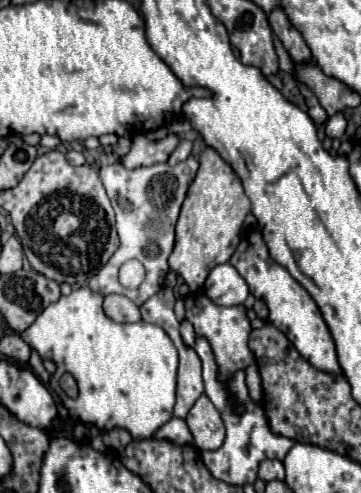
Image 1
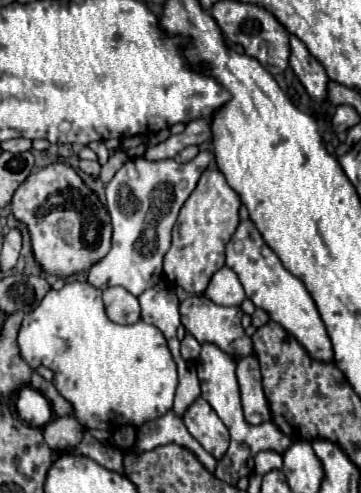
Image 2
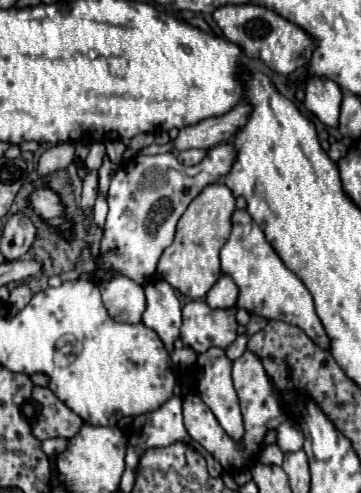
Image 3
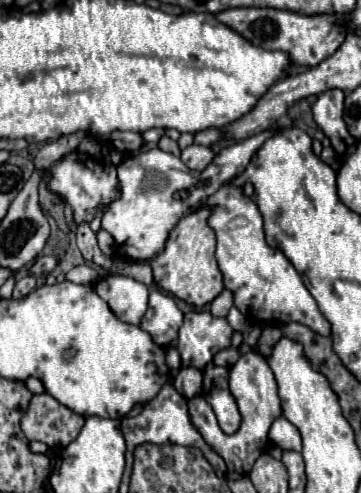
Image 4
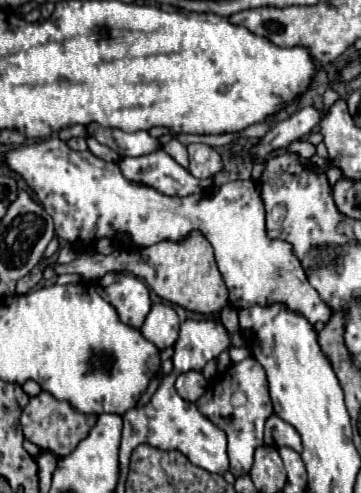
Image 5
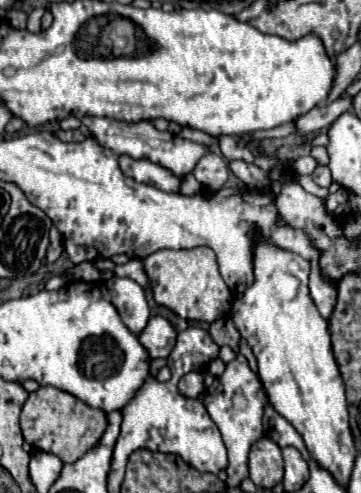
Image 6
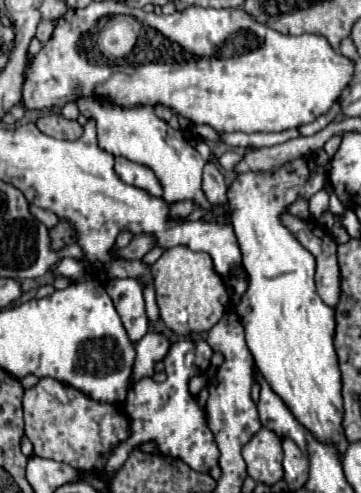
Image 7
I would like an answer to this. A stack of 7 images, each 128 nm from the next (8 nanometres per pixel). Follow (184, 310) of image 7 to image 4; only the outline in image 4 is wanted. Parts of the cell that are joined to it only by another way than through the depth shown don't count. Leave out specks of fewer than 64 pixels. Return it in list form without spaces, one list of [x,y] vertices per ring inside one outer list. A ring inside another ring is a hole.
[[[206,204],[192,210],[190,214],[186,214],[172,230],[164,252],[150,260],[150,266],[154,270],[154,282],[162,290],[178,296],[180,300],[184,300],[188,304],[200,306],[200,308],[210,304],[224,290],[222,274],[220,274],[216,258],[214,258],[216,234],[208,226],[210,214],[212,214],[212,208],[208,208]],[[38,256],[36,262],[30,266],[30,274],[32,276],[40,276],[42,272],[48,274],[54,270],[54,266],[56,266],[56,260],[52,256]]]

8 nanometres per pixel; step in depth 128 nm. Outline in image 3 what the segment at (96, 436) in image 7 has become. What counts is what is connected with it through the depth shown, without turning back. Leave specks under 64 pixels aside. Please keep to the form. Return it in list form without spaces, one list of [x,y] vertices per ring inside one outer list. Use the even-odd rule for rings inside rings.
[[[34,386],[32,390],[32,402],[38,406],[36,418],[30,422],[34,436],[40,440],[46,438],[72,438],[76,436],[78,428],[84,424],[78,414],[74,414],[50,388]]]

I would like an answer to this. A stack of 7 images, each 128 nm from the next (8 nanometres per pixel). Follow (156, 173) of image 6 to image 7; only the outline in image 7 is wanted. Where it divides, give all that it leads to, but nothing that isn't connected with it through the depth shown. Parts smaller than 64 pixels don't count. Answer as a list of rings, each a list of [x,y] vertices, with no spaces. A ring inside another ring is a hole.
[[[116,158],[116,166],[114,168],[116,168],[118,176],[126,184],[138,186],[138,188],[150,192],[152,196],[162,196],[162,184],[160,184],[156,174],[148,166],[136,164],[136,162],[128,160],[128,158]]]

